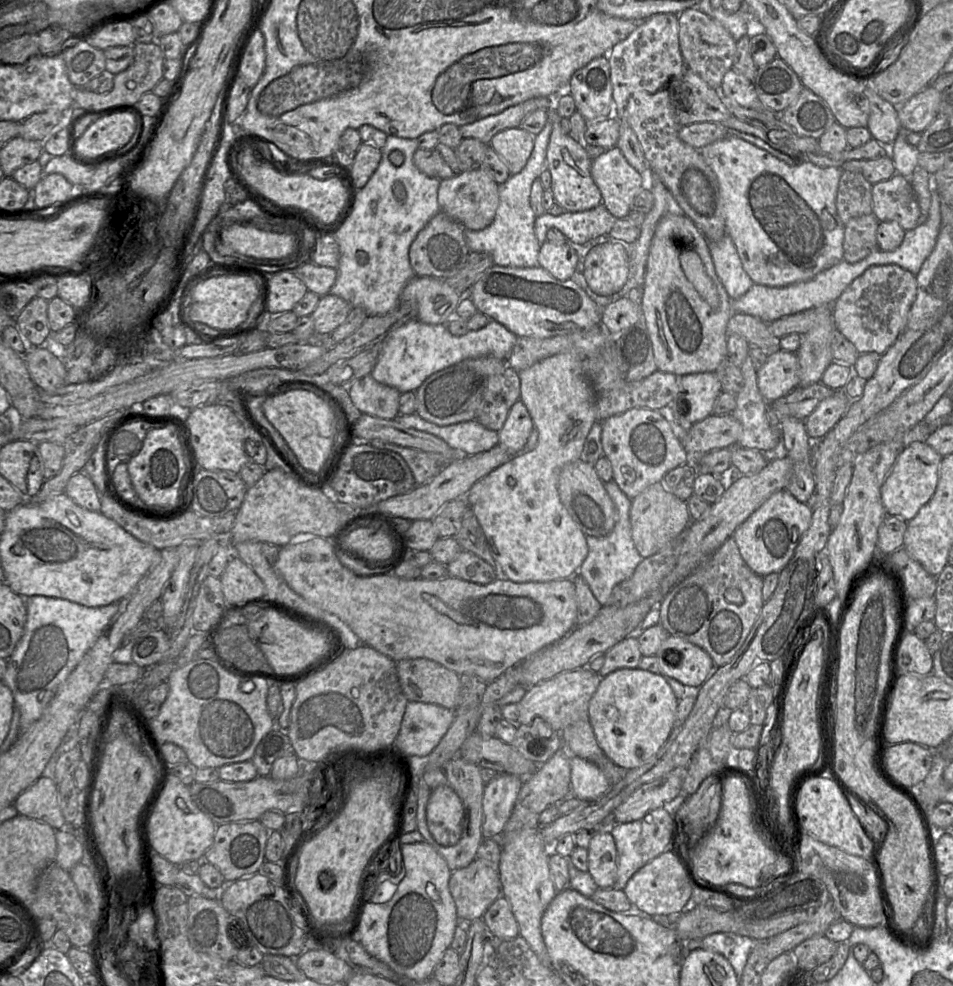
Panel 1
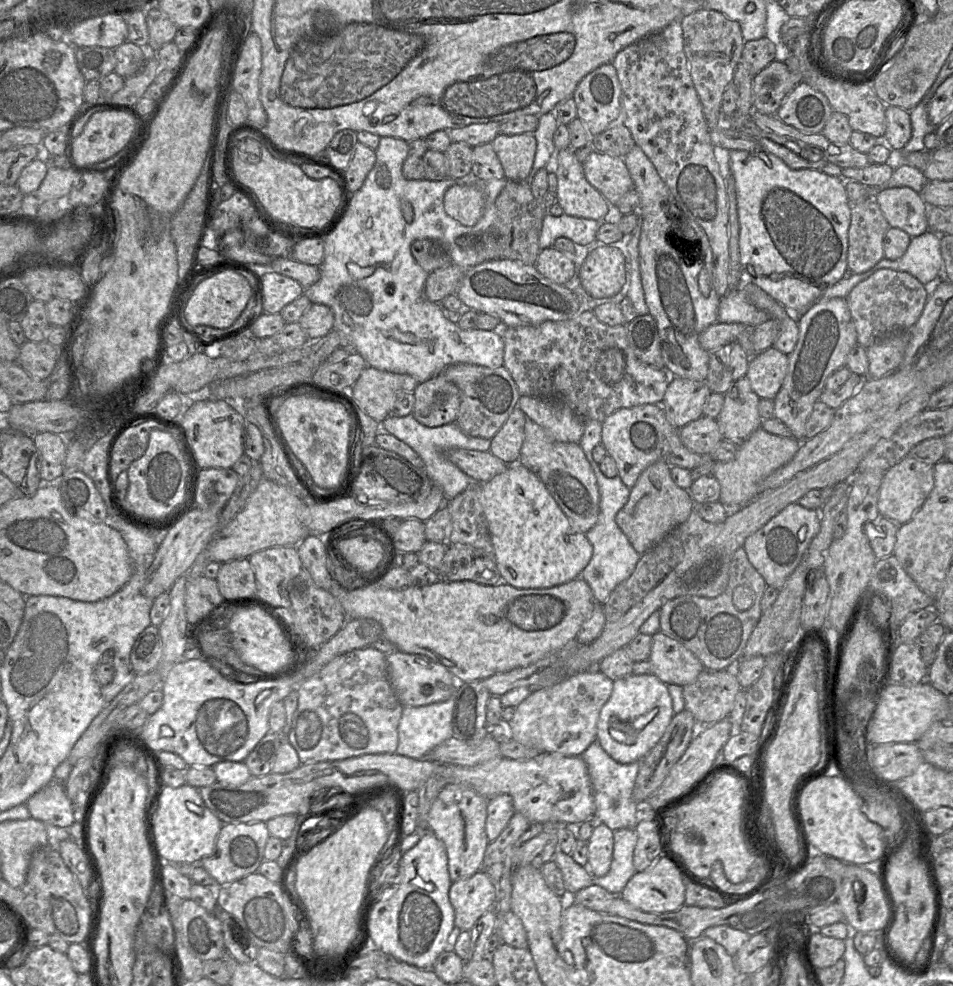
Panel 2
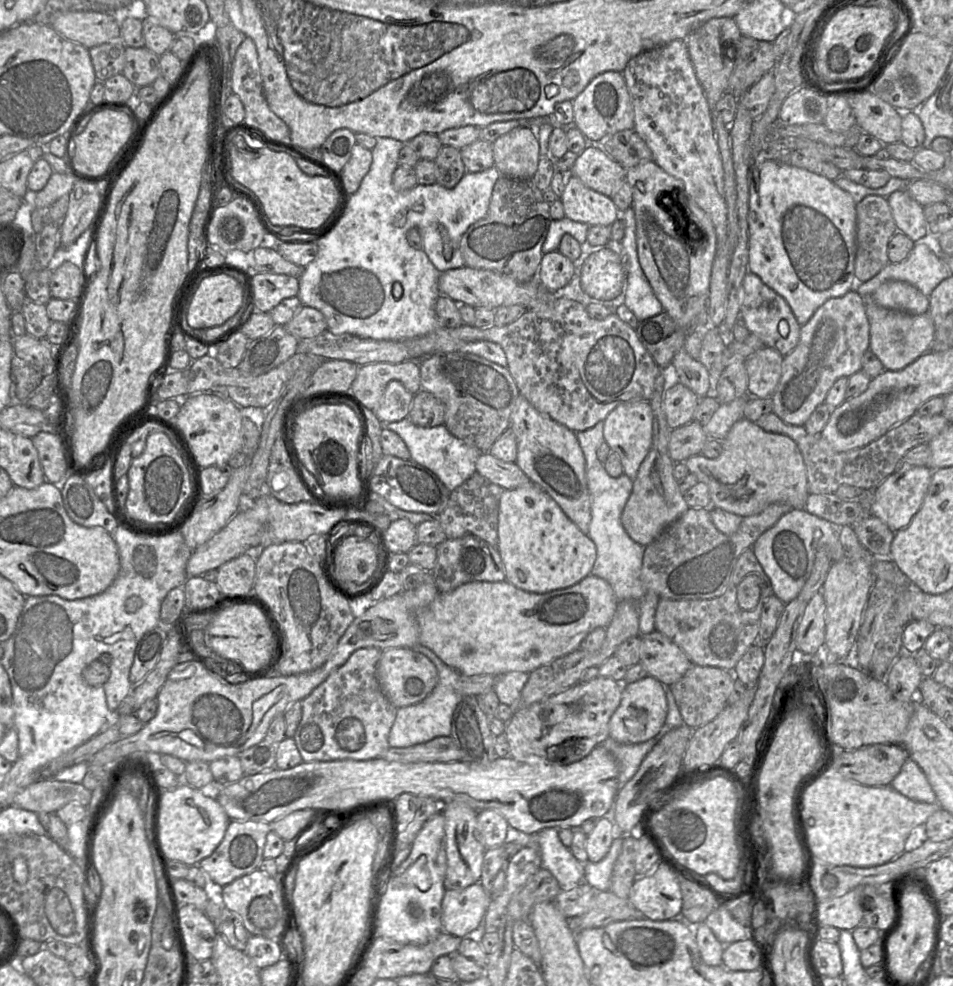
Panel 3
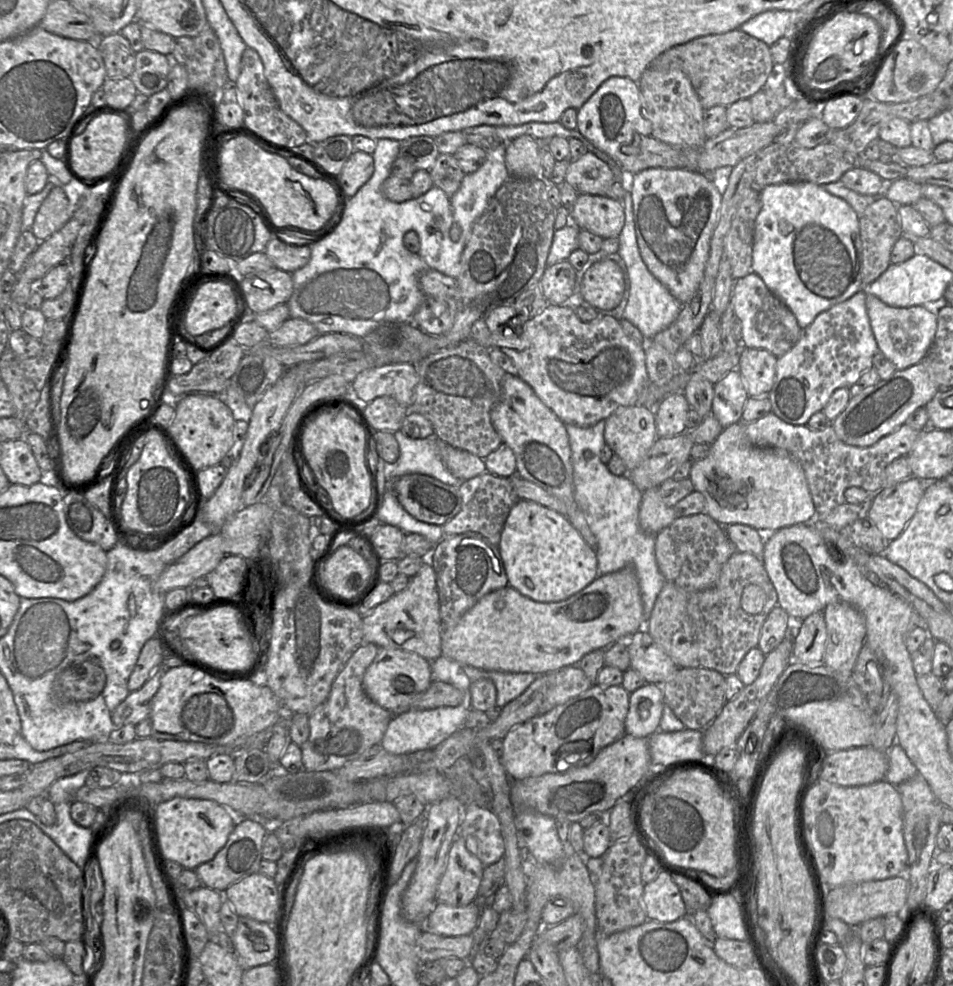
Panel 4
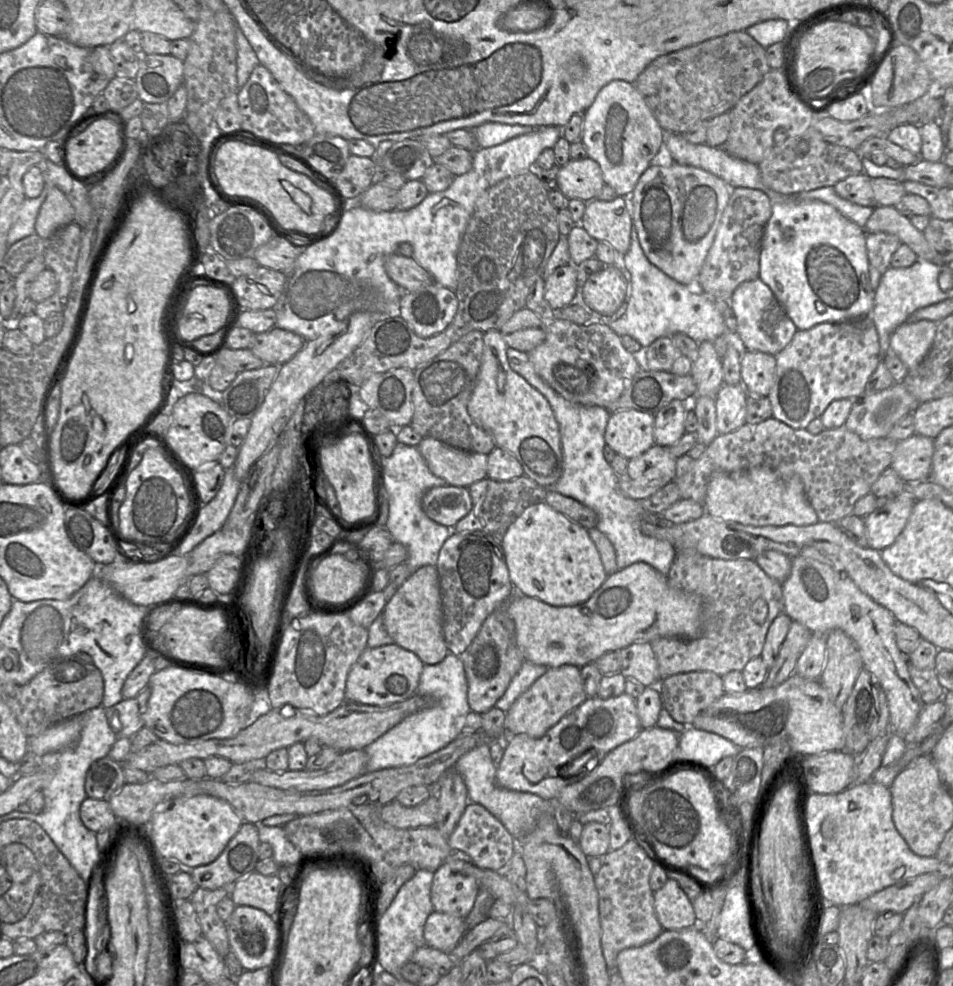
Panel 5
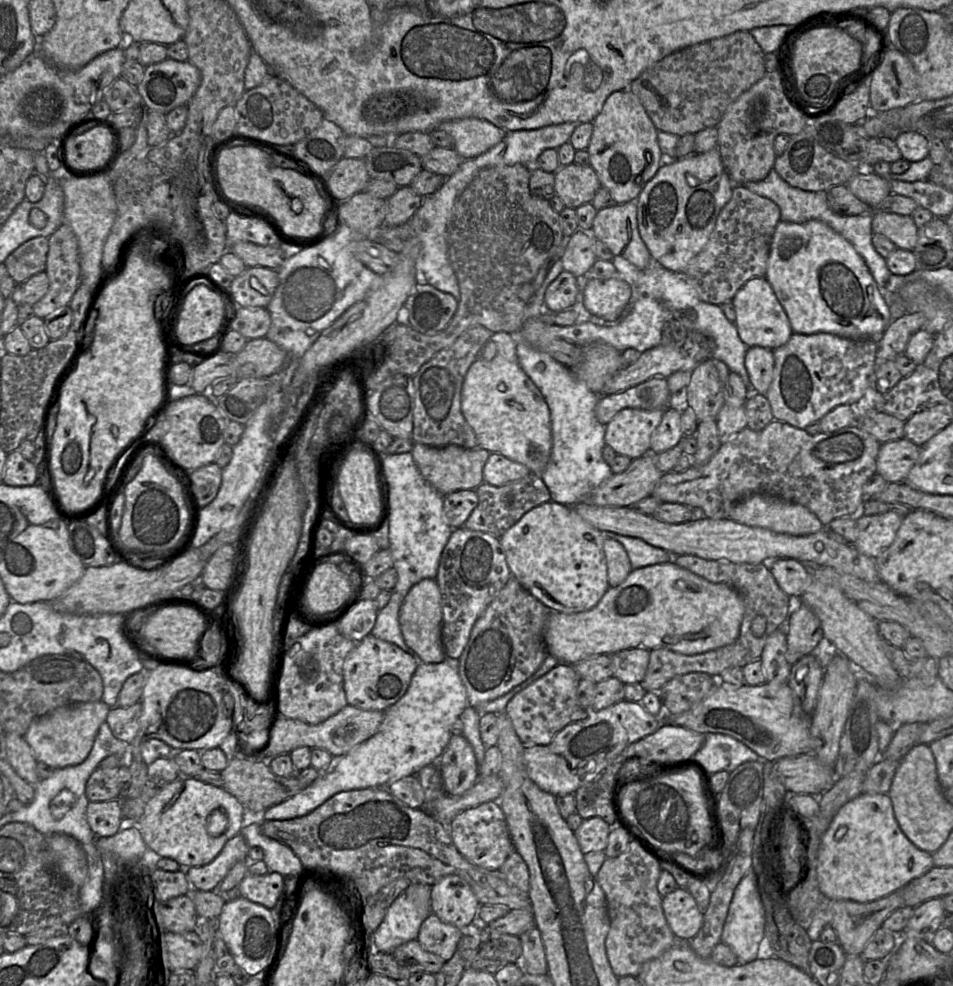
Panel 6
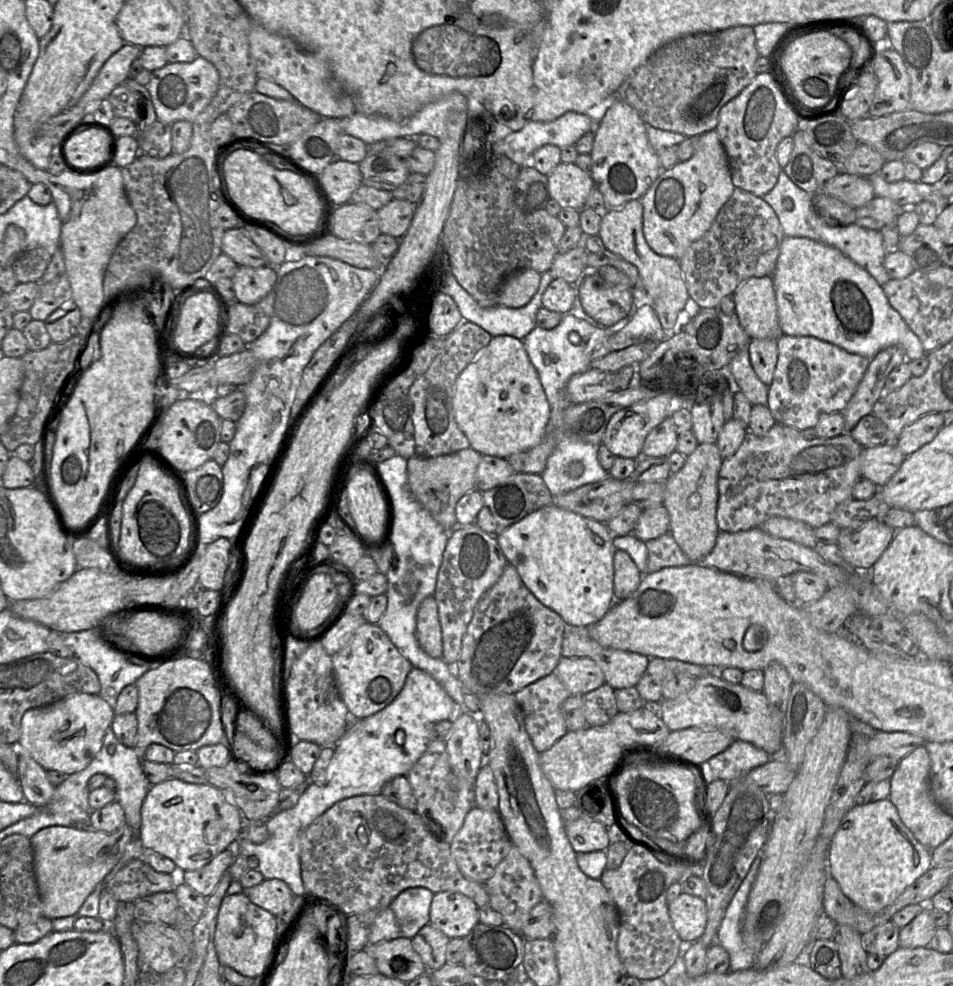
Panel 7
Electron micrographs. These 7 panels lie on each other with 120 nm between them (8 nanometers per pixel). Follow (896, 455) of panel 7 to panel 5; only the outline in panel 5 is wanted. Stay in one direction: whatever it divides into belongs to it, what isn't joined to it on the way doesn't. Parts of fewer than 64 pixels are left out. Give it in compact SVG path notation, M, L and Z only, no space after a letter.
M913 434L897 442L890 466L904 482L928 479L934 453L933 440L926 436Z

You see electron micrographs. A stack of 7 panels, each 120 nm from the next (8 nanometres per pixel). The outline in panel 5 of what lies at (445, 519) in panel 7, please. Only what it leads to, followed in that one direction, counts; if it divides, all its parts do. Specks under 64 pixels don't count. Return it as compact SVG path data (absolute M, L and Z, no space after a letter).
M423 437L418 449L431 473L449 485L469 487L487 477L486 454L464 451L432 437Z

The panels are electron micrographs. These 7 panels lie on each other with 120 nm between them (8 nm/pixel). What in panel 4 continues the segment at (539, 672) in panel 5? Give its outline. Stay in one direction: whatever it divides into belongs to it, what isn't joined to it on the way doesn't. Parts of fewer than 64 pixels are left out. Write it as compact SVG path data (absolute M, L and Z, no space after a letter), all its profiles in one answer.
M463 666L463 669L471 682L489 679L494 683L497 691L496 706L501 708L522 694L538 676L530 672L487 671L472 666Z

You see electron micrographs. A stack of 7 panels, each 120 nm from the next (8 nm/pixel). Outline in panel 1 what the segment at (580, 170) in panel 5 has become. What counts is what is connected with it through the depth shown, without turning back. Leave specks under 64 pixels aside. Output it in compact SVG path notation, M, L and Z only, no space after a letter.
M617 147L592 160L591 176L601 192L602 203L615 219L625 219L631 213L635 196L647 185L646 175L634 169Z

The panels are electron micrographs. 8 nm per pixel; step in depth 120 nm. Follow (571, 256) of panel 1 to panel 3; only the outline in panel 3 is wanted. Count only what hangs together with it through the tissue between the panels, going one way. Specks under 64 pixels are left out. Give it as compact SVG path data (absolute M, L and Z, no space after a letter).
M557 250L543 255L537 281L547 291L556 293L571 281L573 275L573 262Z

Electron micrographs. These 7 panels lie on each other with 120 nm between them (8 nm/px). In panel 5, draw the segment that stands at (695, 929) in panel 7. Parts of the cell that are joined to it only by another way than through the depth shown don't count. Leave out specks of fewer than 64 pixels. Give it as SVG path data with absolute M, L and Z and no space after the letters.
M669 878L653 897L655 913L664 930L697 926L693 904L676 880Z

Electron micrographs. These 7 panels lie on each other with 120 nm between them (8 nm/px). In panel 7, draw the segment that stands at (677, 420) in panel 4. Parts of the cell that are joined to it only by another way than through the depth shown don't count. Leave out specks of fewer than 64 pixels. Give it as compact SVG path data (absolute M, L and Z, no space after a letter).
M671 416L666 417L647 435L642 447L642 455L668 457L676 450L678 436Z

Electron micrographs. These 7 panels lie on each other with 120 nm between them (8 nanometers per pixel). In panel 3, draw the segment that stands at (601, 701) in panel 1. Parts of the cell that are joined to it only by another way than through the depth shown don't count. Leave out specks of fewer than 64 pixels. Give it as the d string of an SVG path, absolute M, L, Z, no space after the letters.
M652 676L623 684L621 702L609 720L609 737L617 743L636 744L663 733L668 706L663 684Z

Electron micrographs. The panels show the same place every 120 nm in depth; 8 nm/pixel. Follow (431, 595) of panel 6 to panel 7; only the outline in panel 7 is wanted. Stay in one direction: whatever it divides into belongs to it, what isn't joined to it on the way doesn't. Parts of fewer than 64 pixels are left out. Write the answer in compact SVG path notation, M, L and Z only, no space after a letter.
M433 596L425 598L418 608L416 639L427 655L432 658L442 658L442 631L437 603Z

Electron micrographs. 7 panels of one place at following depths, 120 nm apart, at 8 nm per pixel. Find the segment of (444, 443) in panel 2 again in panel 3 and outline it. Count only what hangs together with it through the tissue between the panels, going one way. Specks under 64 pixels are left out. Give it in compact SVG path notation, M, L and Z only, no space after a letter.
M406 417L397 422L384 423L384 427L398 434L406 444L411 459L432 471L450 492L476 472L475 464L482 452L454 437L444 424L435 427L421 427L413 424Z

